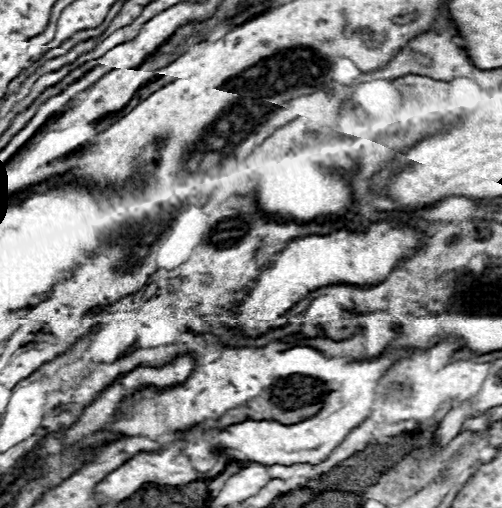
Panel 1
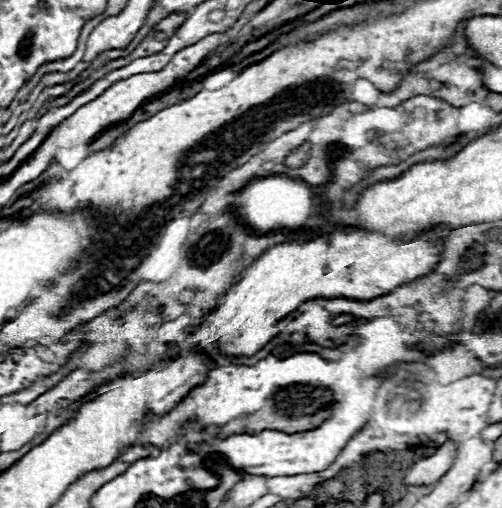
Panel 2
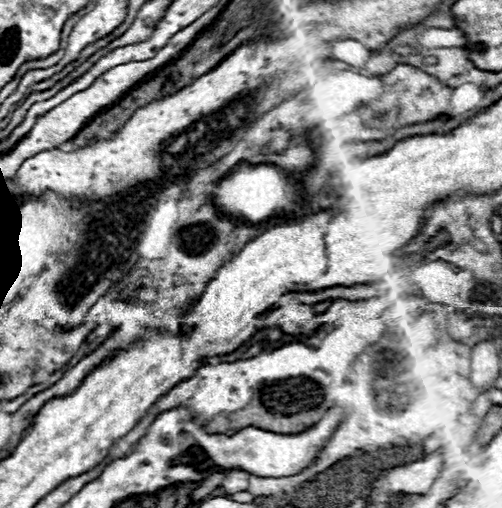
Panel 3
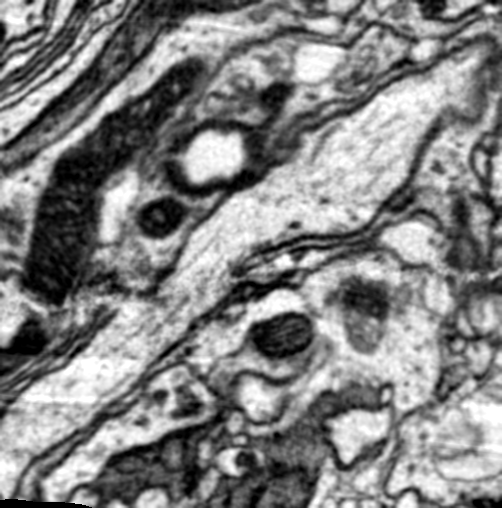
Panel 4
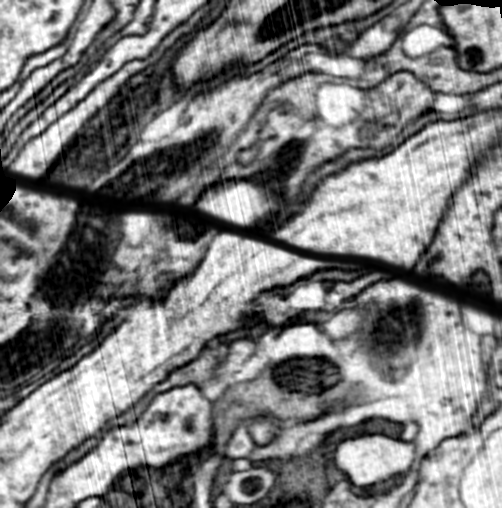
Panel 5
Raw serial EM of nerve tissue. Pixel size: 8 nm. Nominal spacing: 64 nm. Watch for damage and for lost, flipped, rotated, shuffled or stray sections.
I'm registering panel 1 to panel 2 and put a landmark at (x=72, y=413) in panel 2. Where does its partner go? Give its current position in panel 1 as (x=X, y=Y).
(x=66, y=409)

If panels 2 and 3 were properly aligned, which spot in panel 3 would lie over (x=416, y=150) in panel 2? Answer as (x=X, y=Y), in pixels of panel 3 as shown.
(x=410, y=130)

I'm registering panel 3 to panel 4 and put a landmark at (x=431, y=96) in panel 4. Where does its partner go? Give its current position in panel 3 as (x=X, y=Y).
(x=456, y=152)

